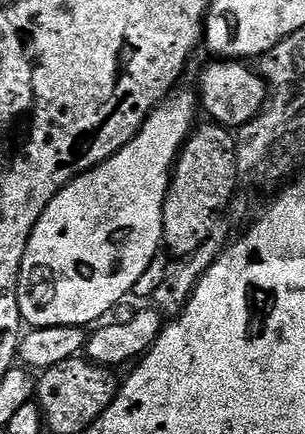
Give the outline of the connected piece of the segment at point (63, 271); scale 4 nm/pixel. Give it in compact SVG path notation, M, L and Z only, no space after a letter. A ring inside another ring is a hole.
M174 91L168 97L167 102L150 112L145 124L137 132L137 137L131 142L127 142L114 156L107 158L89 172L84 172L82 176L74 176L60 192L55 194L55 198L43 210L37 225L33 227L33 232L29 236L29 241L25 247L25 253L21 259L21 269L17 275L17 301L21 311L22 321L33 328L50 328L51 326L93 326L98 323L121 299L132 293L135 282L143 275L143 270L151 266L151 262L159 255L163 248L163 206L165 205L165 195L169 189L169 178L174 164L177 162L177 155L181 153L181 148L189 139L190 132L195 127L193 115L199 112L199 100L196 95L189 92Z

